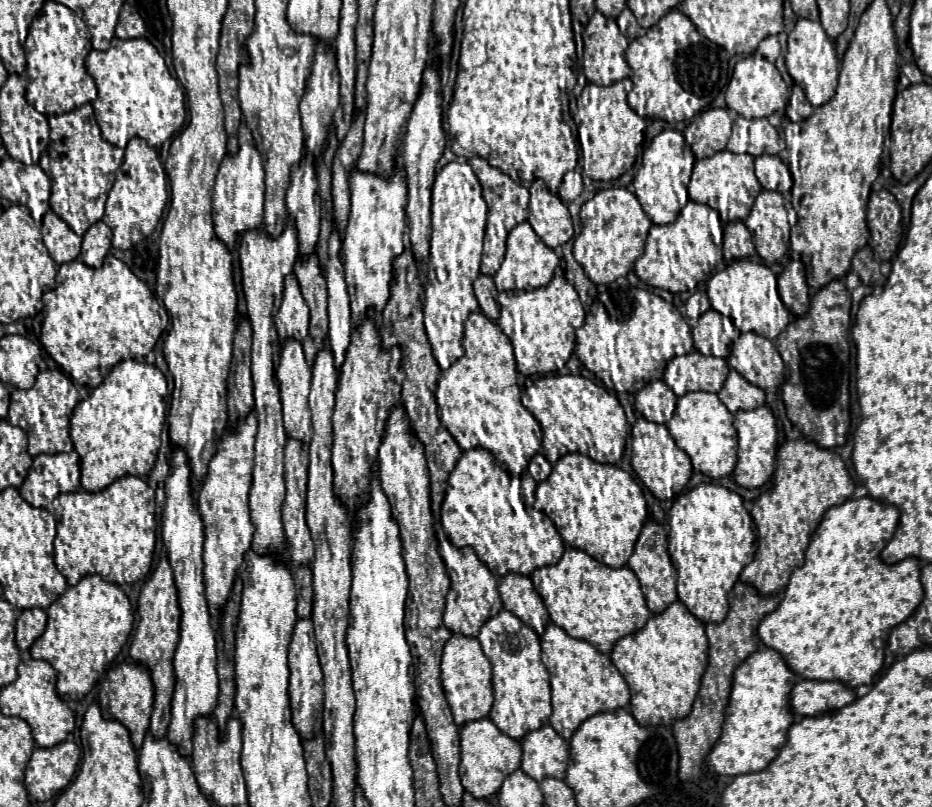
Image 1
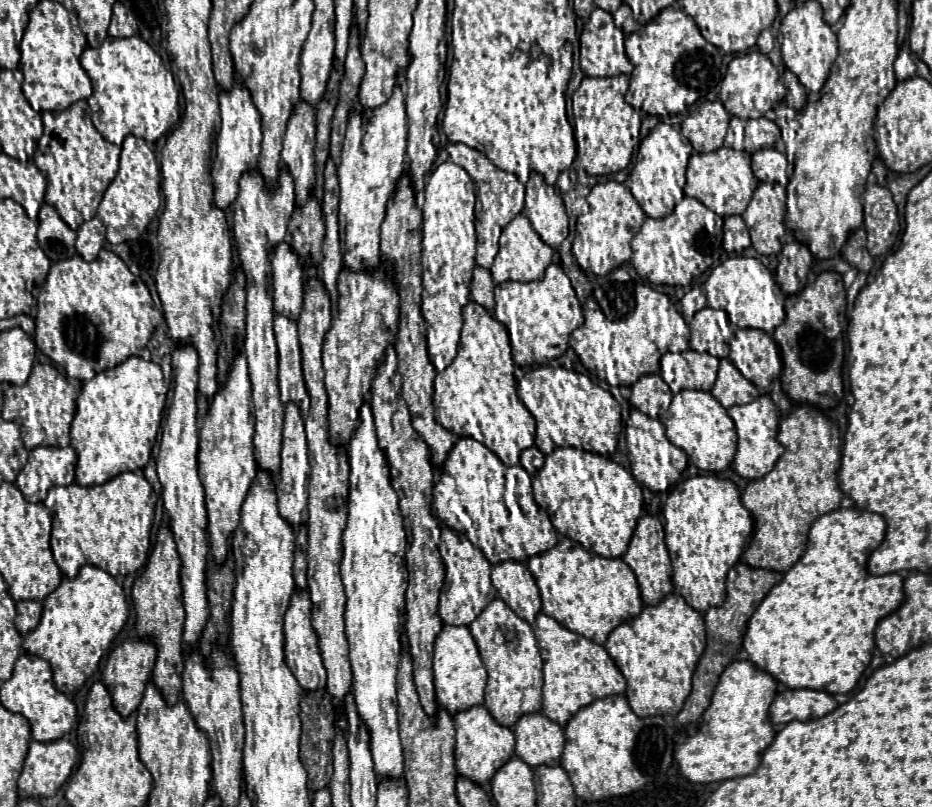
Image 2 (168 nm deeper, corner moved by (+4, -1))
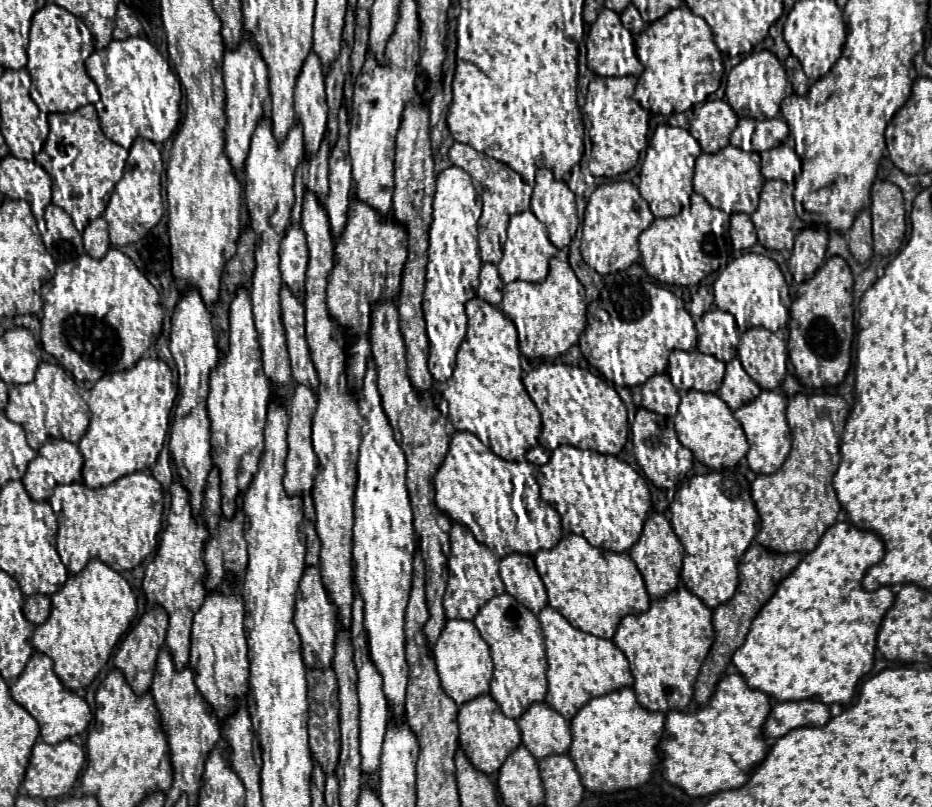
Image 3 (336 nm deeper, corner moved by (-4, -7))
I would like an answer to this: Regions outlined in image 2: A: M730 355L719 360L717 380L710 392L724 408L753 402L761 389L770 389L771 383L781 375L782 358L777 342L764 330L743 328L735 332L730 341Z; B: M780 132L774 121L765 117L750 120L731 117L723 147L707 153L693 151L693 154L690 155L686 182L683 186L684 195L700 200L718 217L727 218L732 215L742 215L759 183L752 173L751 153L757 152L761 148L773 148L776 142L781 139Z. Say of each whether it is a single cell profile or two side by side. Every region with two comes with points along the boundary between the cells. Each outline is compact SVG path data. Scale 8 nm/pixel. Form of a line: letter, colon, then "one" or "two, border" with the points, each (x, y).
A: two, border (728, 358), (747, 379), (760, 389)
B: two, border (723, 147), (743, 149), (750, 153)

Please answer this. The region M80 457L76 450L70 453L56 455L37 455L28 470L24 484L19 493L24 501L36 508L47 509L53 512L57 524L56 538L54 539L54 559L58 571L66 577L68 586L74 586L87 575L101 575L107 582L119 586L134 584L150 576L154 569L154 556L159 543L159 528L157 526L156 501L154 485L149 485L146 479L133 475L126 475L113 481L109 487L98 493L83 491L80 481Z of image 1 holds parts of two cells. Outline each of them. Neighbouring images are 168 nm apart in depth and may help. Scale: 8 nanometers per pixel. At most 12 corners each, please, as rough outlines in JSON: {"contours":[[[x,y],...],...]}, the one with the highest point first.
{"contours":[[[76,450],[37,455],[19,493],[53,512],[60,493],[83,490]],[[126,475],[55,497],[68,586],[150,576],[154,485]]]}

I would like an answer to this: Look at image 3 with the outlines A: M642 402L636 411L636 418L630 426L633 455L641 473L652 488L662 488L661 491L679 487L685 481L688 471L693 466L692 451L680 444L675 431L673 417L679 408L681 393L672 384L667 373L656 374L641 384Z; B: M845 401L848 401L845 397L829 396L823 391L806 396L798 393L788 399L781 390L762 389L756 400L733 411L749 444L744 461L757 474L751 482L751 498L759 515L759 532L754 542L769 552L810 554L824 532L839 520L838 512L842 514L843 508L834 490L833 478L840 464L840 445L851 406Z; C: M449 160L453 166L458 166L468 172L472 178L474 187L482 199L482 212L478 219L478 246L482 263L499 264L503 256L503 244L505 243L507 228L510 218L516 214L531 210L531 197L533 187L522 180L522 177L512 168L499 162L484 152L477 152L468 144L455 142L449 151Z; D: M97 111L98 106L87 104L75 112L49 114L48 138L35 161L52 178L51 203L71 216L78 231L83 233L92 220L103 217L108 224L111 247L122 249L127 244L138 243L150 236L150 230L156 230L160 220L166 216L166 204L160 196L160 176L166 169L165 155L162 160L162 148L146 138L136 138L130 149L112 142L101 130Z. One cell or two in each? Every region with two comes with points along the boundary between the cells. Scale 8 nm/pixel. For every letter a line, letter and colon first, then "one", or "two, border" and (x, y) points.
A: two, border (639, 406), (655, 413), (671, 418)
B: two, border (789, 399), (785, 410), (791, 434), (789, 451), (779, 468), (771, 473), (757, 475)
C: one
D: two, border (129, 149), (123, 173), (113, 187), (103, 211), (103, 216)

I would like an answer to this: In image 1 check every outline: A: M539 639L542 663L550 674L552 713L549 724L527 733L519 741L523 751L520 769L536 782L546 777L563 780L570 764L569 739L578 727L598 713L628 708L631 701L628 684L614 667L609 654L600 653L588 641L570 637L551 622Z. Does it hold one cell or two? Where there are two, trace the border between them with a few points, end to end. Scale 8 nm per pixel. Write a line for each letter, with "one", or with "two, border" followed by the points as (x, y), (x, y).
A: two, border (549, 723), (558, 733), (568, 741)

